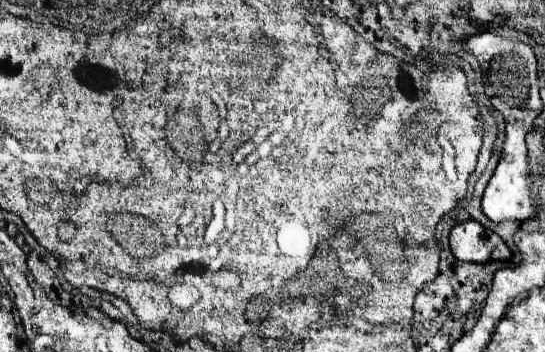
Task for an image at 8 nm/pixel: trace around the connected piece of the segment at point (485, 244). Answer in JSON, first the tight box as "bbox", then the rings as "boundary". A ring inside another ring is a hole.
{"bbox":[450,221,512,263],"boundary":[[[466,221],[450,231],[450,249],[456,259],[468,263],[508,261],[512,251],[494,233],[484,229],[478,221]]]}

